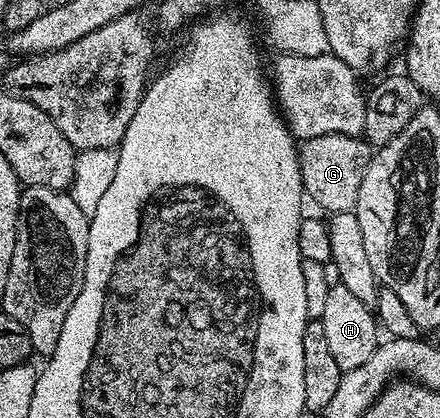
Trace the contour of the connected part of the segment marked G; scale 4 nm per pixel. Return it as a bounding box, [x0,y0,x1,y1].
[299,135,373,214]

